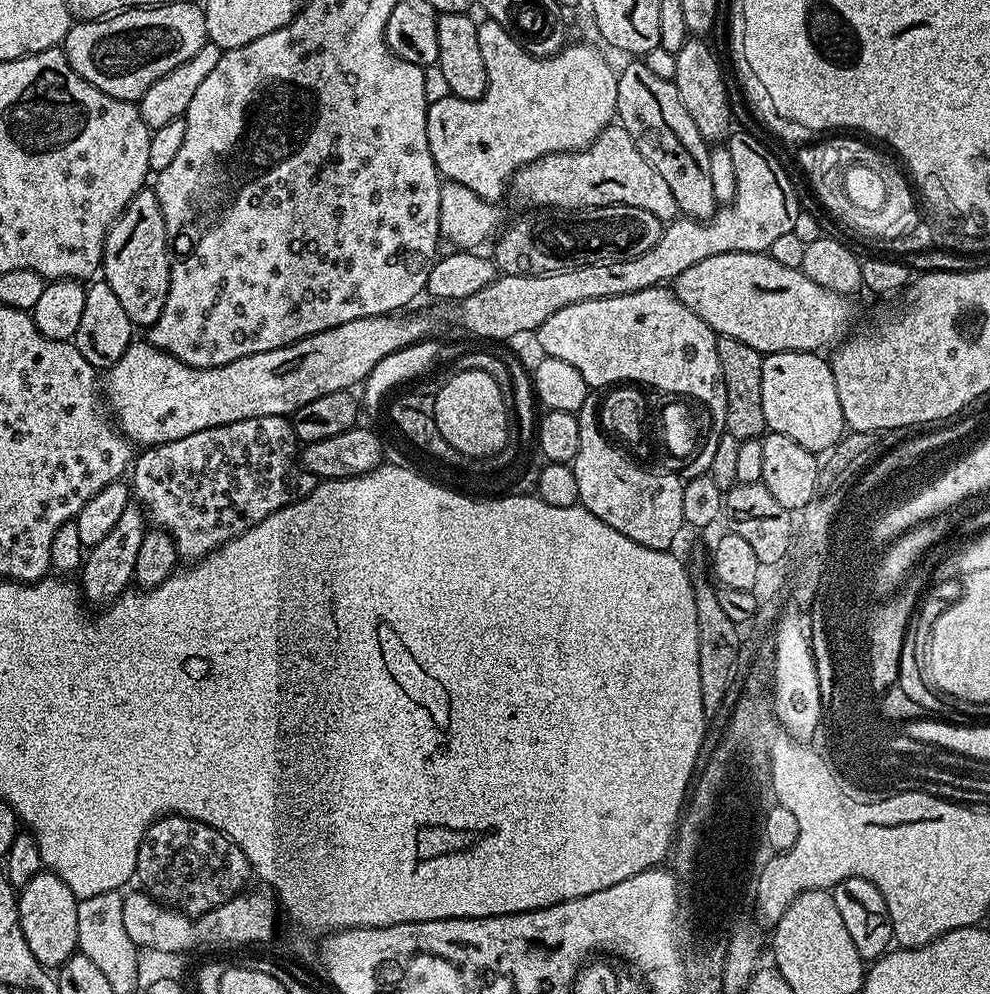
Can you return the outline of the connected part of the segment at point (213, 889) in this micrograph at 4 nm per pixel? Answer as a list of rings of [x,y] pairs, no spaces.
[[[161,816],[144,829],[144,837],[138,846],[135,879],[140,879],[139,887],[154,900],[169,905],[193,918],[214,910],[218,905],[226,903],[230,898],[239,896],[249,887],[248,876],[253,875],[252,863],[238,850],[238,846],[229,836],[206,826],[197,820],[185,816]]]

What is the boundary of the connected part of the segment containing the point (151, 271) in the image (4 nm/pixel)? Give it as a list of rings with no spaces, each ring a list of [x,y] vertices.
[[[143,188],[109,228],[101,264],[103,279],[117,295],[133,327],[152,327],[161,317],[169,292],[170,264],[170,242],[161,207],[155,191]]]

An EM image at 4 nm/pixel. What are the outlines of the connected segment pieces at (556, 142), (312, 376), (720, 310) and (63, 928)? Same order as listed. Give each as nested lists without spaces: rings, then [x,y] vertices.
[[[487,18],[481,19],[478,24],[478,47],[482,49],[482,62],[486,62],[486,78],[488,79],[488,89],[482,98],[477,100],[463,100],[454,95],[443,96],[440,100],[431,101],[428,105],[428,121],[426,122],[426,138],[430,142],[430,154],[434,158],[436,168],[445,181],[466,186],[466,190],[474,190],[478,198],[483,200],[499,201],[499,196],[505,195],[509,187],[511,178],[522,166],[542,158],[546,154],[555,152],[577,152],[580,148],[586,148],[593,140],[602,134],[604,128],[609,127],[617,119],[616,103],[618,102],[618,82],[616,81],[618,72],[614,67],[608,65],[608,60],[596,48],[591,48],[588,44],[572,44],[560,49],[552,56],[531,56],[523,46],[509,36],[508,31],[498,22]]]
[[[408,310],[403,314],[354,318],[354,322],[342,322],[342,326],[310,334],[290,346],[266,350],[262,354],[250,354],[226,366],[213,368],[186,366],[178,358],[158,350],[153,344],[134,342],[126,350],[126,354],[122,354],[120,361],[107,369],[108,381],[103,381],[102,392],[116,427],[136,446],[174,442],[178,438],[186,438],[186,434],[210,430],[214,426],[226,426],[230,422],[242,422],[246,418],[291,417],[293,412],[306,406],[306,402],[314,402],[314,398],[322,398],[335,392],[348,392],[355,384],[363,385],[382,358],[394,354],[400,348],[429,339],[433,335],[431,318],[420,312],[414,315],[411,312]]]
[[[716,250],[713,256],[701,255],[694,262],[694,266],[690,266],[690,270],[682,270],[682,274],[678,274],[674,281],[674,291],[682,303],[690,310],[694,310],[694,314],[698,314],[698,318],[702,318],[702,322],[706,322],[712,328],[712,331],[730,338],[738,338],[738,342],[746,342],[746,346],[754,346],[754,350],[758,350],[761,354],[770,352],[815,352],[819,353],[820,348],[831,349],[840,343],[849,335],[852,324],[852,300],[847,296],[840,296],[836,292],[828,292],[822,286],[818,286],[818,282],[810,282],[810,278],[806,278],[806,274],[799,268],[791,268],[790,266],[778,266],[778,262],[774,262],[774,258],[763,252],[725,252]]]
[[[41,870],[34,878],[19,889],[18,914],[22,934],[26,934],[26,946],[34,953],[34,958],[49,970],[59,969],[70,957],[77,955],[78,949],[78,904],[76,895],[53,872]]]

